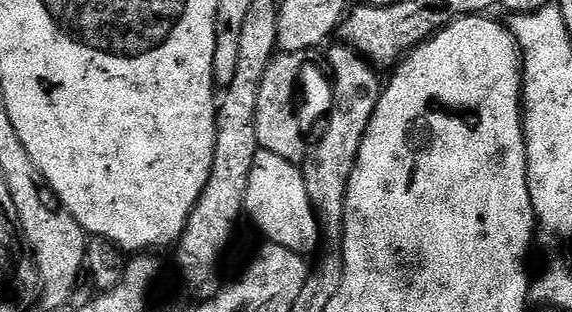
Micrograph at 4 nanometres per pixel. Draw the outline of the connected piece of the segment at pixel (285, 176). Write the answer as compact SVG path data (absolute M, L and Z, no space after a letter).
M259 149L248 176L245 213L248 218L250 214L267 243L288 248L303 256L310 256L318 242L320 246L318 215L314 213L314 205L308 196L301 169L295 163L280 160L280 156L264 149Z

